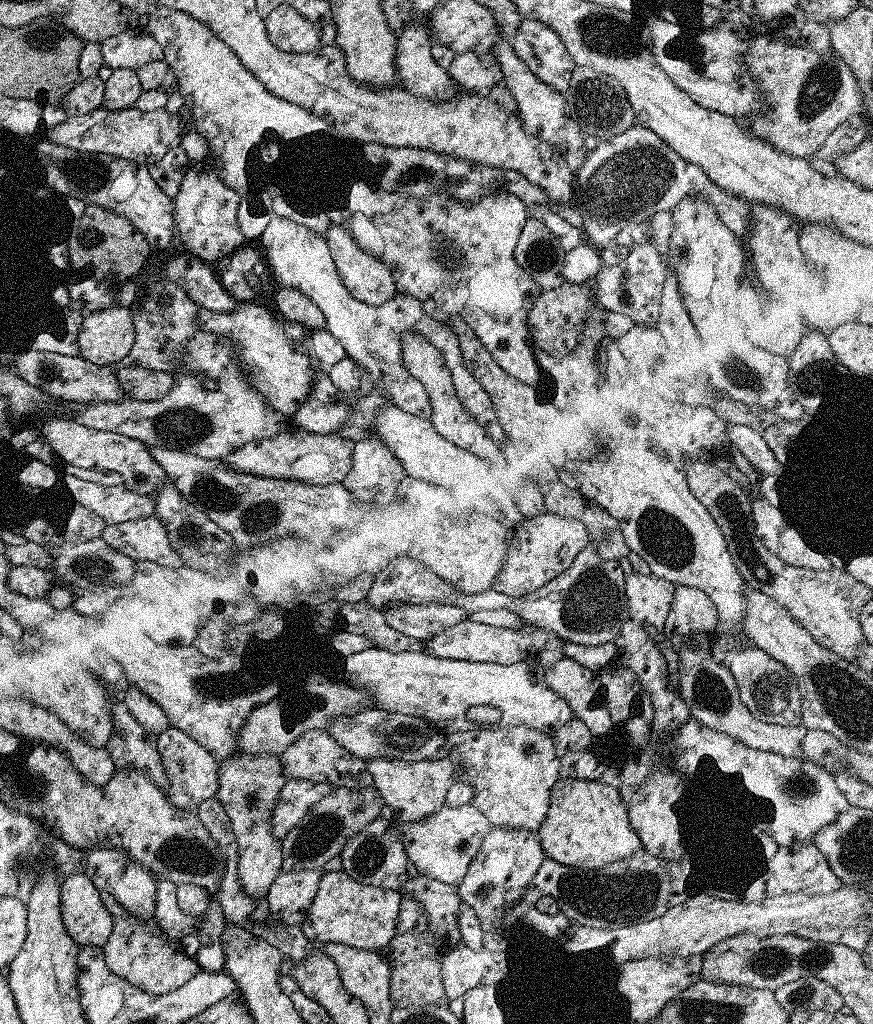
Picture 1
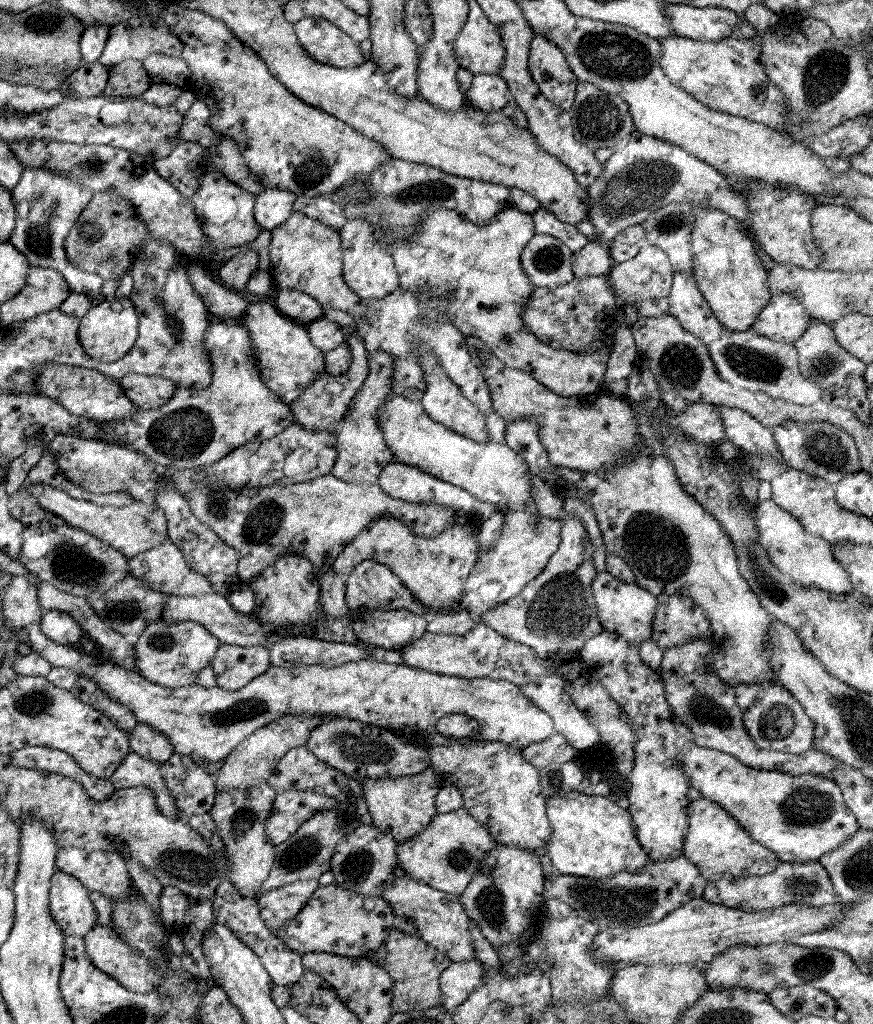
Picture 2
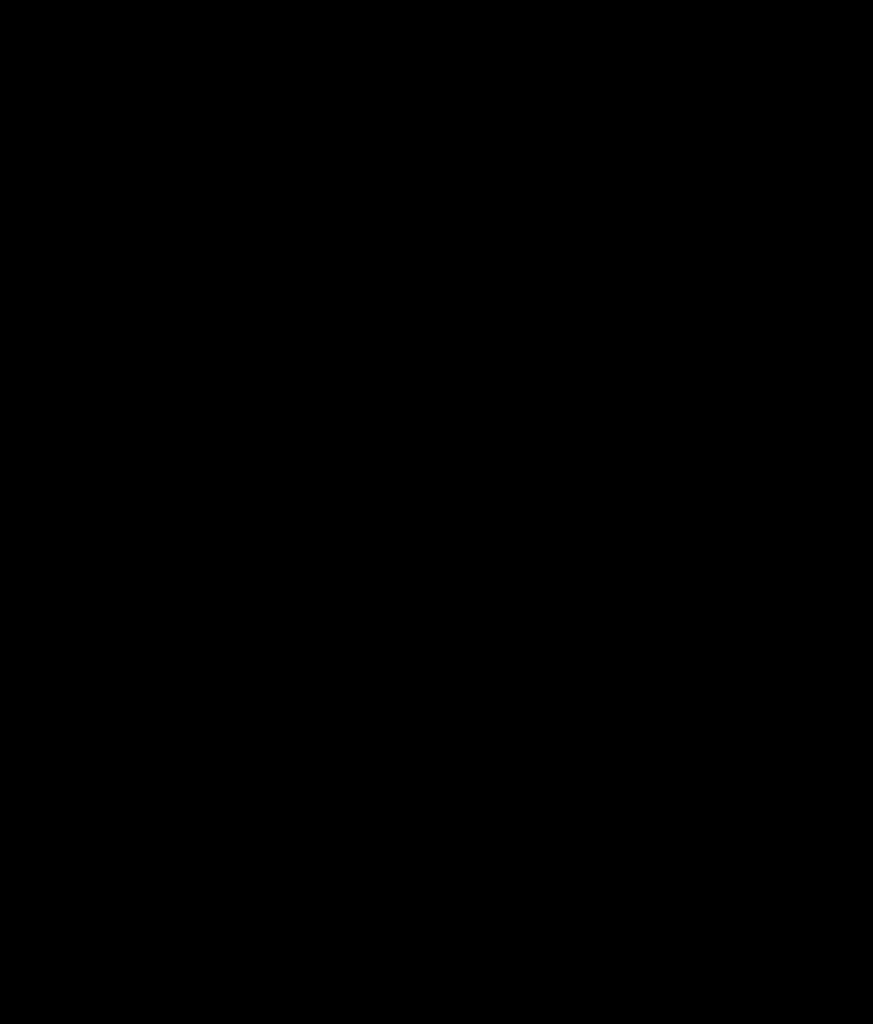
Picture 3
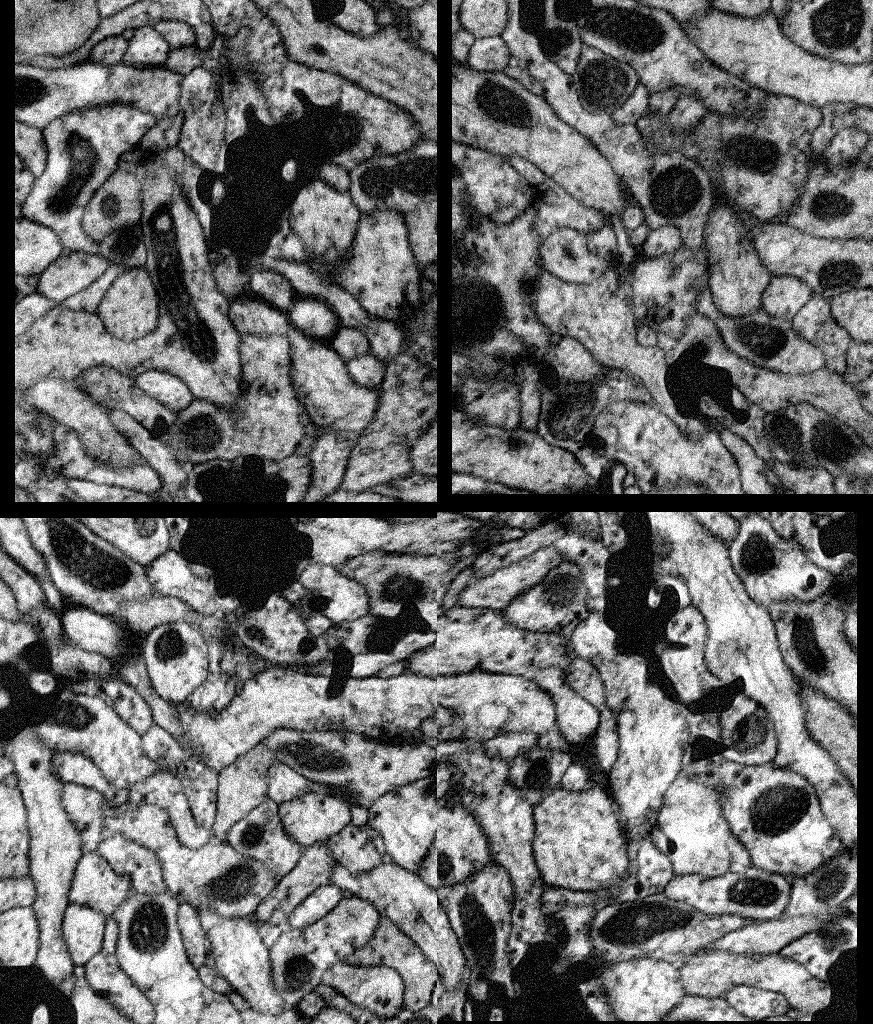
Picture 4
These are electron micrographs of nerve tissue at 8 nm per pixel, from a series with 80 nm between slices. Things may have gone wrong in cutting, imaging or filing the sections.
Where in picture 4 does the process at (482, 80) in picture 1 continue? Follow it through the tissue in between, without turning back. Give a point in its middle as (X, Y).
(491, 54)

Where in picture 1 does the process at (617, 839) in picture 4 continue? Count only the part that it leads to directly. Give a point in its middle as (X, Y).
(583, 825)

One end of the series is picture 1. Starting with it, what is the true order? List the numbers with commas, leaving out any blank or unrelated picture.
1, 2, 4

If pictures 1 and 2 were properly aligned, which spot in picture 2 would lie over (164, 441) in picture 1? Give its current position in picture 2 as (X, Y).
(165, 451)

